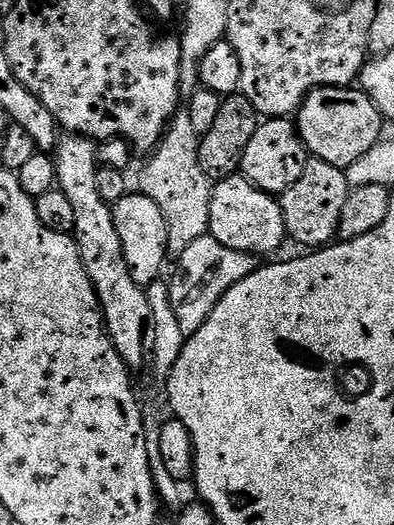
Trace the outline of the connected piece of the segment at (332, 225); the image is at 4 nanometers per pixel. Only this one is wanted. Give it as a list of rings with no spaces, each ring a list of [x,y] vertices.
[[[311,156],[301,172],[297,184],[289,187],[277,201],[287,229],[287,238],[303,248],[322,248],[336,241],[341,224],[341,211],[353,187],[347,182],[347,171],[342,166],[334,166],[325,160]]]

